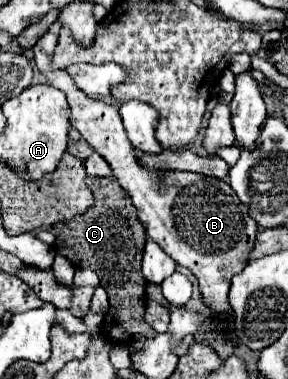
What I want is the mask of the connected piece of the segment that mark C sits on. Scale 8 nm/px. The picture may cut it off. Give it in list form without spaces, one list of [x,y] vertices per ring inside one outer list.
[[[88,177],[86,179],[90,191],[94,193],[94,205],[84,213],[74,217],[72,221],[56,223],[52,233],[56,235],[54,251],[72,261],[74,267],[88,267],[98,273],[102,287],[110,299],[110,311],[114,319],[104,319],[100,333],[110,343],[130,343],[136,333],[144,333],[146,337],[154,337],[156,331],[144,321],[146,307],[146,285],[140,271],[142,251],[146,243],[146,229],[138,219],[138,211],[132,205],[128,193],[116,183],[116,179],[104,177]]]

